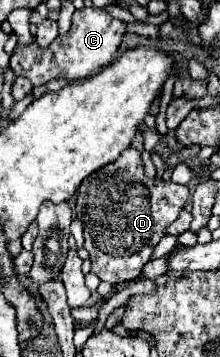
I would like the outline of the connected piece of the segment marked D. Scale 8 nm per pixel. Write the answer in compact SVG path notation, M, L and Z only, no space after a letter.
M129 147L119 159L83 179L75 199L75 215L83 223L85 249L93 263L91 271L111 285L137 279L155 245L165 237L167 227L179 217L189 197L187 185L159 177L147 179L141 153L135 147Z

